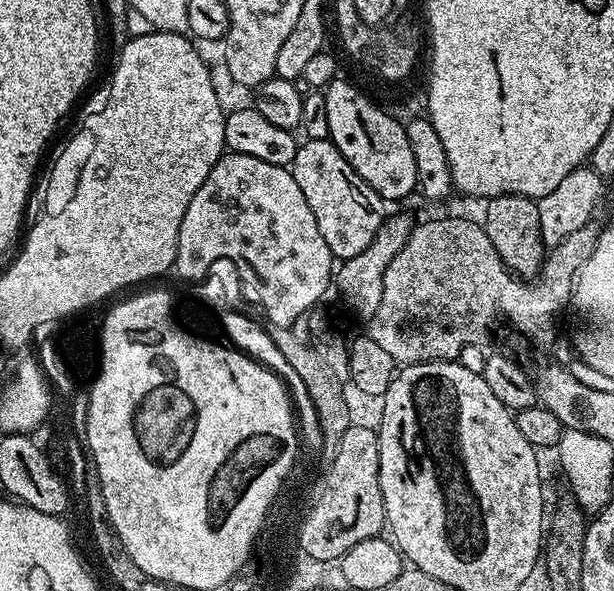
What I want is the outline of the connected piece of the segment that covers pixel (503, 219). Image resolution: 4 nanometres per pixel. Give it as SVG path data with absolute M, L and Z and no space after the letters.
M505 193L487 200L486 213L482 216L484 230L493 243L494 249L503 259L505 268L512 270L523 280L533 280L547 257L548 249L541 233L541 213L539 204L531 197Z

